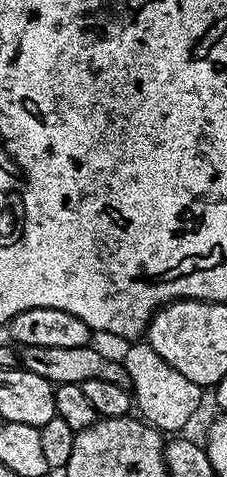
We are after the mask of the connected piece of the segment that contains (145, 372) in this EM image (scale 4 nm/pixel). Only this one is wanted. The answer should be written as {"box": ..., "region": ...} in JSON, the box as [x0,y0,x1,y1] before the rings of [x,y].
{"box":[121,342,204,434],"region":[[[131,342],[126,345],[127,353],[121,356],[121,363],[127,371],[127,384],[133,397],[138,415],[152,428],[163,434],[179,434],[183,427],[195,416],[195,411],[203,404],[204,389],[197,382],[189,382],[181,370],[173,370],[157,350],[146,342]]]}

